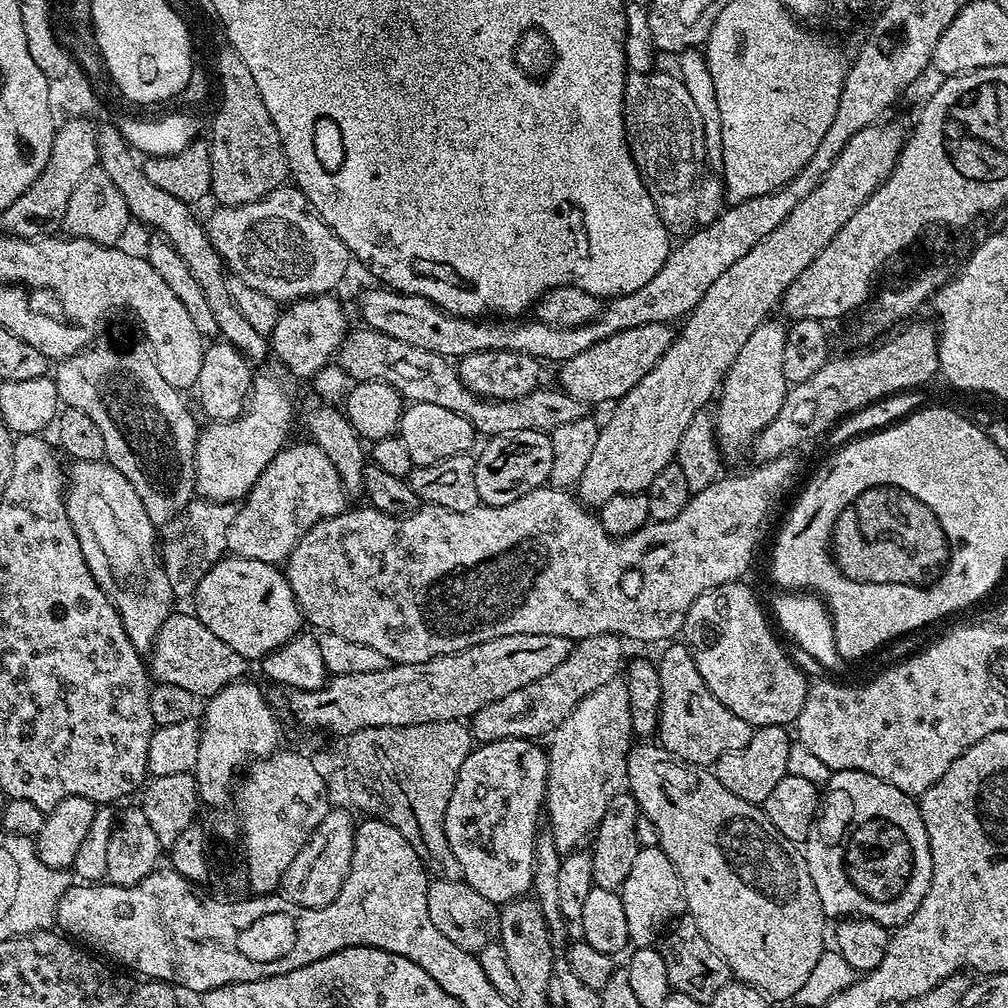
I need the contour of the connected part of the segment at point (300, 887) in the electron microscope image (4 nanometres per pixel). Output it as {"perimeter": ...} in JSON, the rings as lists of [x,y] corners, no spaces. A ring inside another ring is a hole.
{"perimeter":[[[329,807],[318,830],[310,834],[306,846],[298,850],[298,858],[290,862],[282,881],[282,894],[290,902],[307,908],[325,908],[338,898],[338,890],[342,890],[342,882],[346,882],[346,874],[350,870],[350,858],[354,858],[357,825],[357,821],[352,820],[353,813],[345,808]]]}

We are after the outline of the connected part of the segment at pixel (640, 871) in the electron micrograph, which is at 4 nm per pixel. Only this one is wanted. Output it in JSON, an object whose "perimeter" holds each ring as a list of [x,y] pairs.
{"perimeter":[[[641,848],[638,858],[630,865],[630,874],[619,888],[622,906],[626,909],[628,939],[636,948],[651,948],[662,933],[685,911],[684,891],[678,874],[662,849]]]}

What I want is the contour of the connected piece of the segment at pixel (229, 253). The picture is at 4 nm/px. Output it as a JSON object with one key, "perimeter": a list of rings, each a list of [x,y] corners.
{"perimeter":[[[295,186],[275,188],[258,202],[237,208],[220,206],[206,220],[210,242],[223,258],[227,271],[239,283],[250,286],[277,302],[305,300],[307,296],[335,293],[348,272],[350,253],[312,210],[312,205]]]}

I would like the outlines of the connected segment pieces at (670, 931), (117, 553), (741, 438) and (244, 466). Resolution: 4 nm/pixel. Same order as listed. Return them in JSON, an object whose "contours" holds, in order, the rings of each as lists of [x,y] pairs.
{"contours":[[[[681,915],[663,933],[658,947],[662,962],[666,962],[669,989],[687,994],[690,998],[698,998],[698,1002],[705,1006],[710,1002],[710,998],[714,998],[714,994],[718,994],[718,990],[722,990],[722,986],[726,986],[728,980],[733,979],[730,966],[724,961],[722,954],[718,954],[718,950],[714,950],[714,946],[710,946],[710,942],[702,938],[702,930],[698,930],[694,918],[690,915]]],[[[78,460],[71,466],[73,468],[69,467],[66,472],[64,501],[70,524],[74,526],[74,534],[78,534],[78,546],[82,546],[82,558],[94,582],[98,582],[100,589],[118,610],[130,642],[134,642],[141,654],[151,653],[158,630],[162,630],[162,622],[166,622],[166,618],[174,611],[171,578],[164,573],[164,565],[158,562],[157,525],[150,522],[150,514],[146,514],[146,506],[142,506],[138,490],[134,490],[134,486],[126,482],[126,474],[122,474],[113,464],[104,460]]],[[[776,319],[763,320],[758,330],[746,338],[746,346],[738,350],[738,358],[734,358],[720,385],[714,404],[714,423],[716,442],[725,457],[747,453],[758,433],[770,426],[770,422],[774,422],[774,414],[782,410],[782,402],[790,387],[786,374],[782,374],[782,350],[786,350],[788,329],[783,319]]],[[[264,376],[261,378],[253,379],[252,390],[248,393],[246,401],[246,407],[240,415],[235,416],[233,420],[221,420],[219,422],[209,423],[208,429],[201,431],[196,438],[196,492],[199,493],[203,499],[213,501],[229,501],[229,502],[240,502],[243,501],[244,497],[248,495],[248,492],[254,486],[254,482],[258,482],[258,478],[262,474],[262,470],[266,470],[266,466],[270,466],[270,462],[274,459],[278,453],[286,447],[289,443],[290,437],[288,437],[288,431],[291,430],[293,424],[294,428],[294,400],[288,397],[288,392],[275,380],[272,376]]]]}

